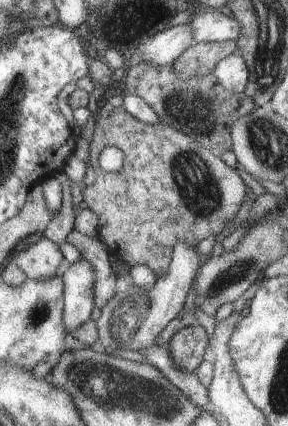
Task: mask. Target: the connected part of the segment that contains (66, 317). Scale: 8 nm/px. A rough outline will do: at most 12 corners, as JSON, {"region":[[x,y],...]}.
{"region":[[81,256],[61,276],[68,333],[90,320],[95,273]]}

